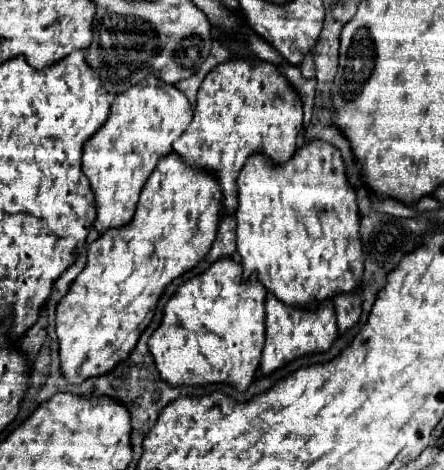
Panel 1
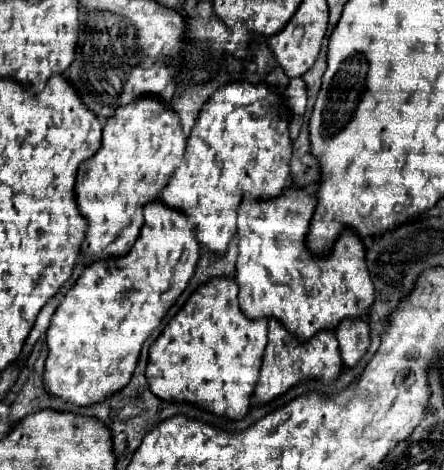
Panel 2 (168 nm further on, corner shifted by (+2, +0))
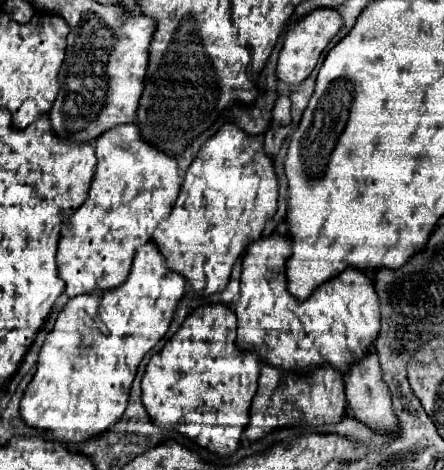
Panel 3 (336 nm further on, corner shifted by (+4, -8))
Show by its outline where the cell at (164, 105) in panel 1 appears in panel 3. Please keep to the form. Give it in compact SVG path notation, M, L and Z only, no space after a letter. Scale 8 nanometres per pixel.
M122 124L118 128L112 128L104 132L96 144L96 174L92 178L92 186L88 192L86 202L68 218L70 226L64 226L62 238L58 244L58 272L62 280L66 282L66 296L74 298L80 294L90 294L96 290L112 290L124 284L134 254L140 246L144 246L164 216L172 210L172 204L176 202L176 196L180 192L182 184L182 174L178 170L176 160L172 160L168 154L152 148L146 144L140 134L136 124Z

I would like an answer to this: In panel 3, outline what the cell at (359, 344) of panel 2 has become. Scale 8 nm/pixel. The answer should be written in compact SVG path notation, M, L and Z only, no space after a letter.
M366 356L360 362L356 362L356 366L352 368L350 374L344 376L344 384L346 384L346 400L348 400L348 414L356 420L360 420L362 424L366 424L368 428L372 428L378 434L396 434L400 432L398 426L398 418L392 410L392 398L390 398L390 388L384 384L382 378L382 368L378 362L378 356Z

